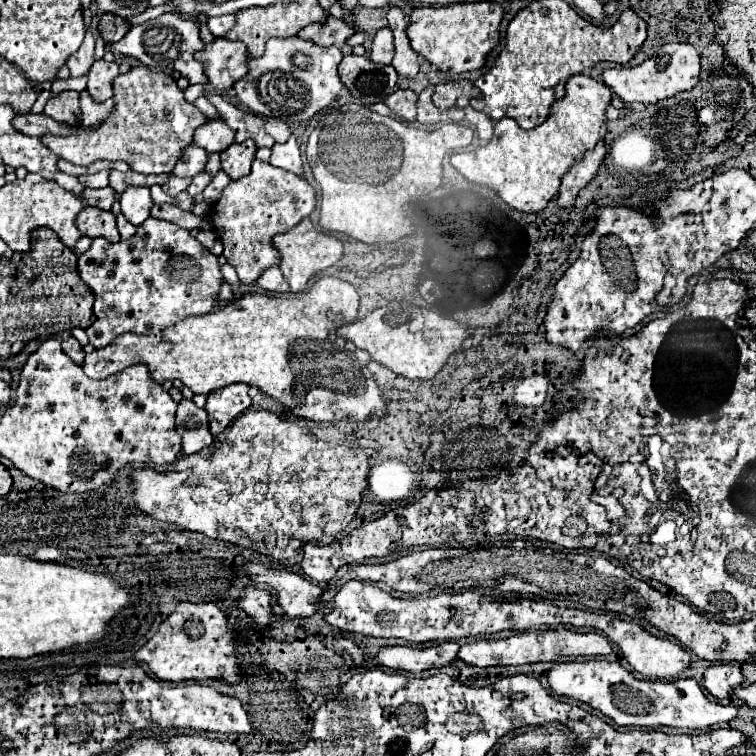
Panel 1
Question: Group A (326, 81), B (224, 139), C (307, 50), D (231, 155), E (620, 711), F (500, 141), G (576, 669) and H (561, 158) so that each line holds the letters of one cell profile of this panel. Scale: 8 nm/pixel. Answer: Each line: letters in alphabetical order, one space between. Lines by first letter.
A C
B
D
E G
F H

